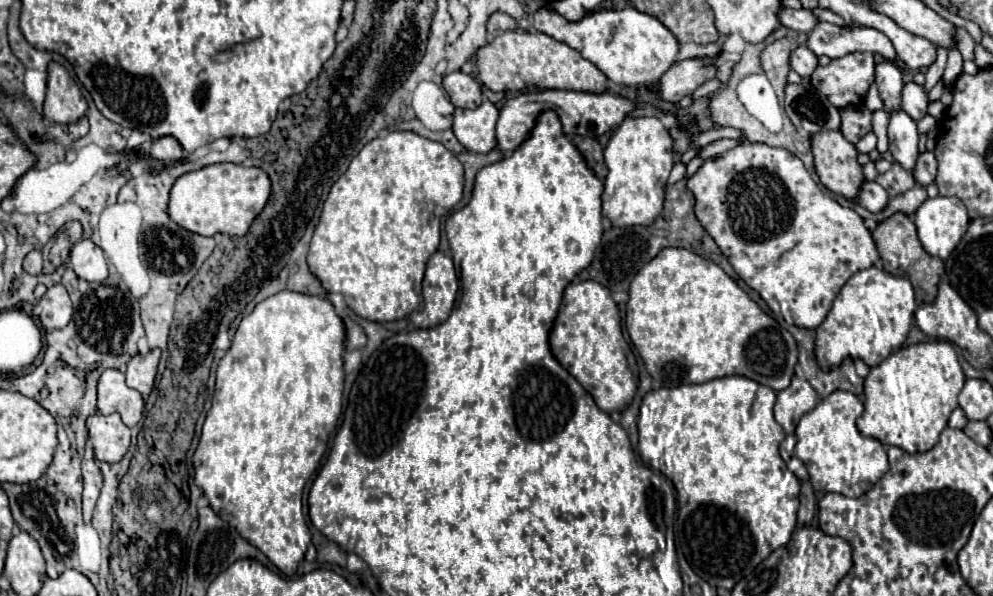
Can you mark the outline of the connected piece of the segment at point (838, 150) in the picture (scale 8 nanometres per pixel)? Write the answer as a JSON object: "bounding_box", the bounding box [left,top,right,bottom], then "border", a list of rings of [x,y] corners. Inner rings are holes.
{"bounding_box":[811,130,865,200],"border":[[[825,130],[811,138],[811,148],[821,184],[847,200],[857,200],[865,176],[857,162],[855,146],[847,142],[841,132]]]}

